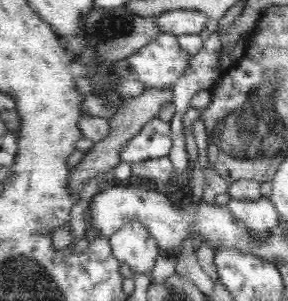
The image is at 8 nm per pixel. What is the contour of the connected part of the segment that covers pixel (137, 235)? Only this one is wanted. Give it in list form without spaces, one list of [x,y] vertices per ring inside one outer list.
[[[139,219],[128,220],[123,227],[108,236],[113,255],[129,265],[131,271],[150,275],[161,253],[158,244],[150,237],[149,227]]]

